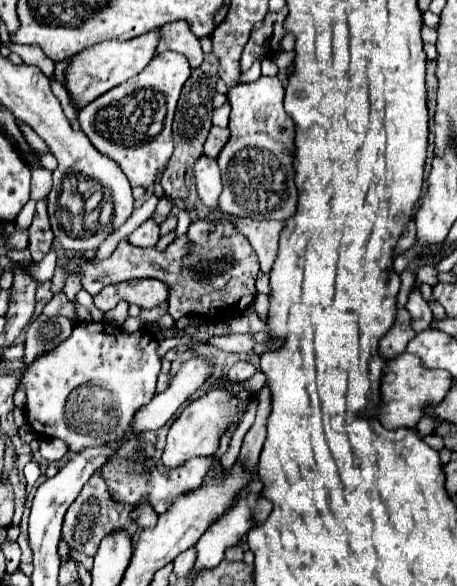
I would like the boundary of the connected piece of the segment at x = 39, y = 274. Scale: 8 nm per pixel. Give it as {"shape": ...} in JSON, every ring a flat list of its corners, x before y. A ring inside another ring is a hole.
{"shape":[[51,248,51,252,41,260,41,262,31,262,27,266,27,272,37,280,37,282,51,282,53,272,55,272,55,250]]}

